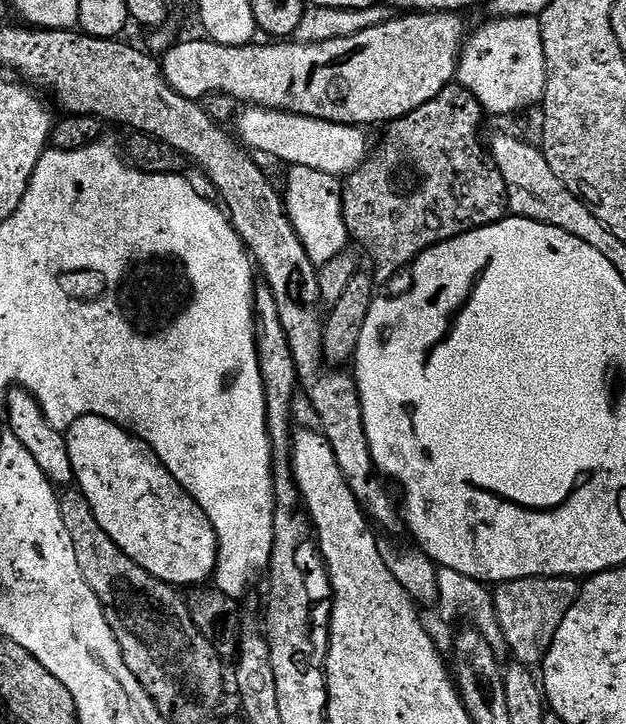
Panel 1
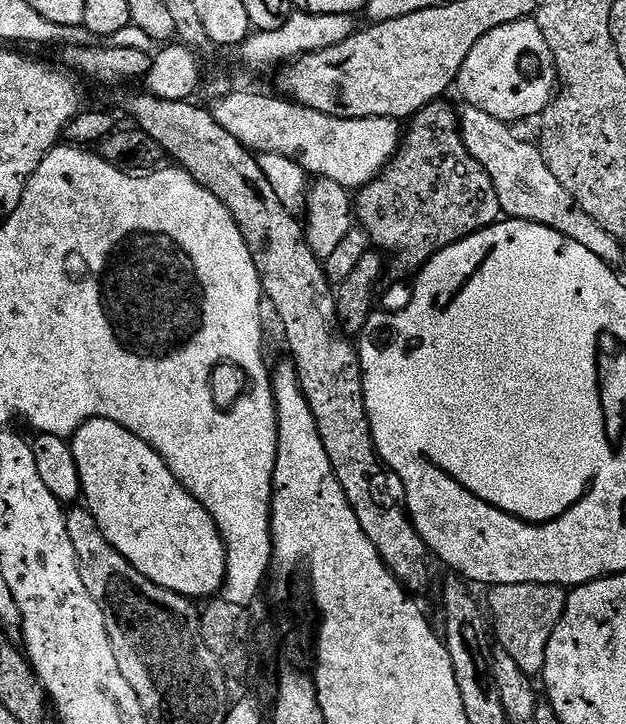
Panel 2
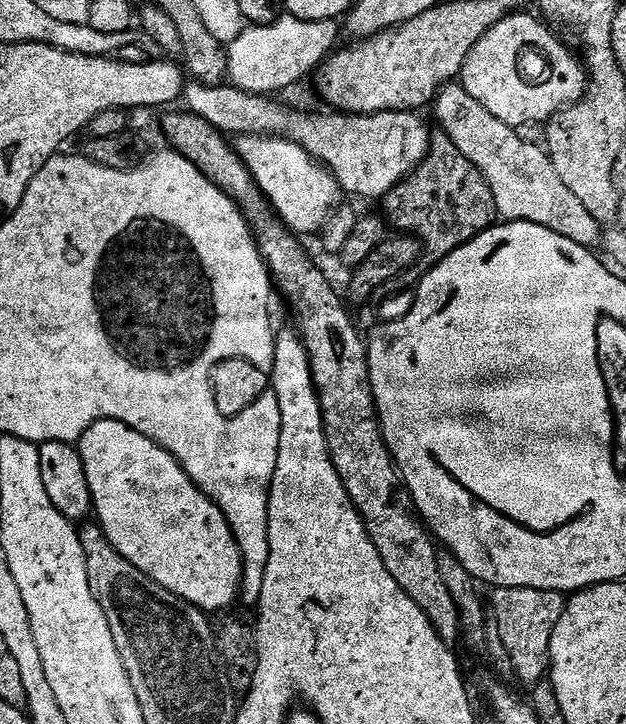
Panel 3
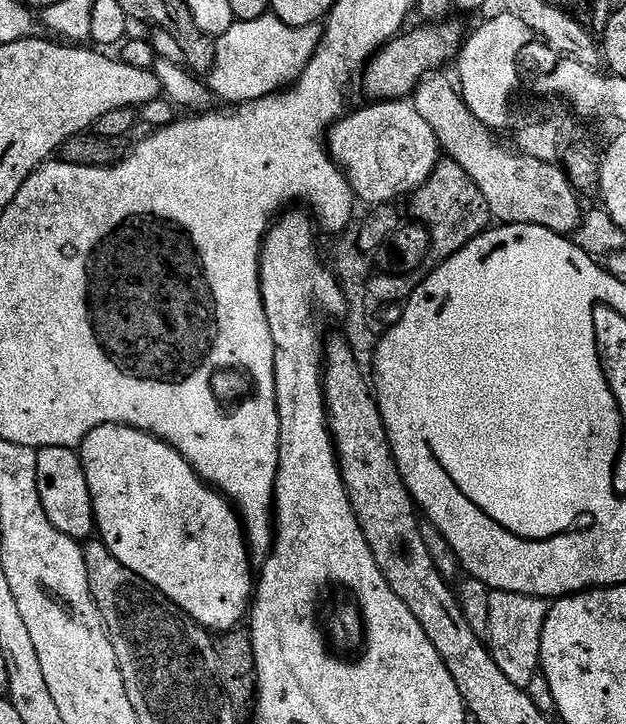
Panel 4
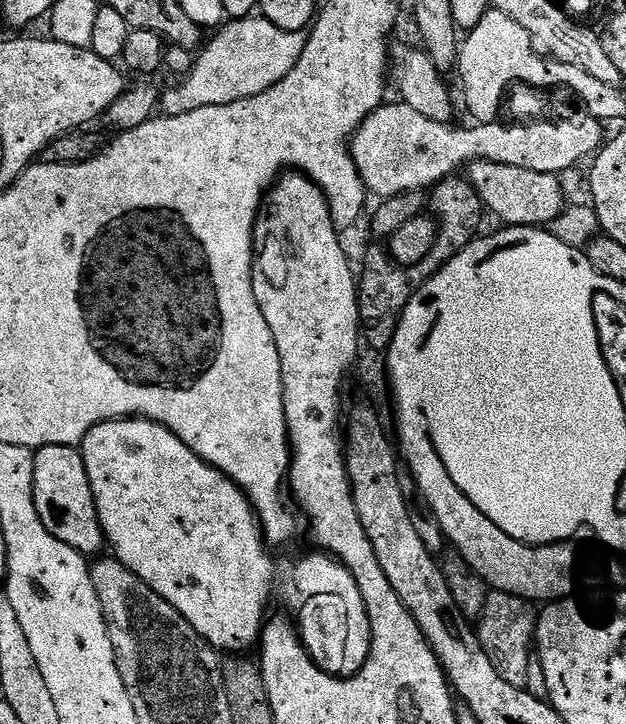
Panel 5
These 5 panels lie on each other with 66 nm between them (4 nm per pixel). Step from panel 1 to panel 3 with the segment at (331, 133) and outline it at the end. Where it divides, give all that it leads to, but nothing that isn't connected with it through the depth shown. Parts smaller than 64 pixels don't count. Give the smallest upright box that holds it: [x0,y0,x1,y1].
[182,82,430,201]

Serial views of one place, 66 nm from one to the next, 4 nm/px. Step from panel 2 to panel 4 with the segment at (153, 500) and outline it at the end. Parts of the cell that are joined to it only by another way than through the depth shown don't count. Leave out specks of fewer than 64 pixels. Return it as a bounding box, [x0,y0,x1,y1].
[78,424,254,634]

